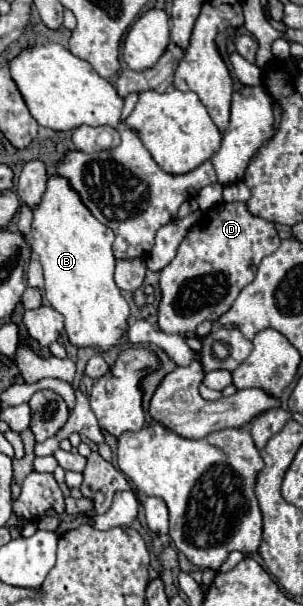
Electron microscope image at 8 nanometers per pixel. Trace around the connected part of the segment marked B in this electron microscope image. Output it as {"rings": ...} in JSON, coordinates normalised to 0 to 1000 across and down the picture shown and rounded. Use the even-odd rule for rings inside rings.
{"rings":[[[162,290],[149,323],[122,347],[109,347],[102,389],[102,413],[122,419],[149,452],[149,492],[215,521],[228,564],[254,574],[360,581],[426,538],[426,502],[373,462],[373,383],[294,353],[254,317],[228,314],[215,294]]]}

